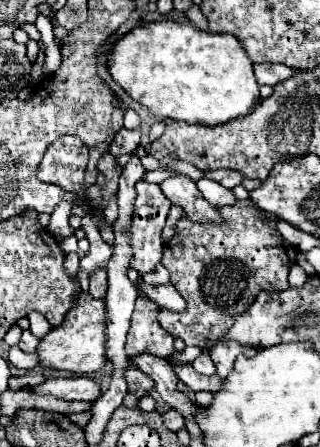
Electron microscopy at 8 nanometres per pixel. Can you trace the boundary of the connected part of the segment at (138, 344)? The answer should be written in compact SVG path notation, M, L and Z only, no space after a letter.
M146 296L136 298L136 308L130 322L130 332L126 340L126 354L132 358L136 354L148 352L160 358L168 358L174 352L174 338L156 320L158 304Z

